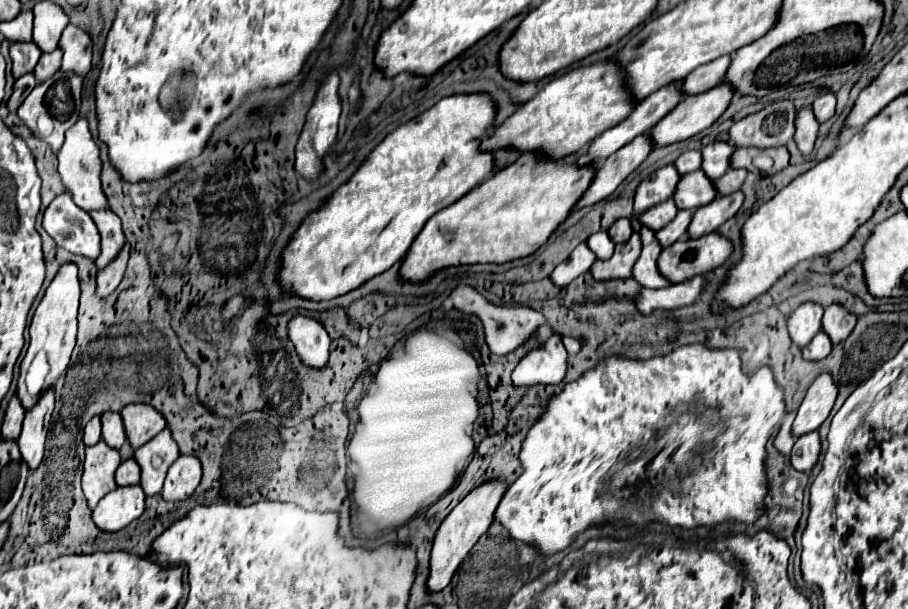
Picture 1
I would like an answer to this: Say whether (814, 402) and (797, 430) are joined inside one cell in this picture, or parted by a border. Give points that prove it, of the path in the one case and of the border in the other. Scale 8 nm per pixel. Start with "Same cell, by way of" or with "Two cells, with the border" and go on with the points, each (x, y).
Same cell, by way of (802, 412)

